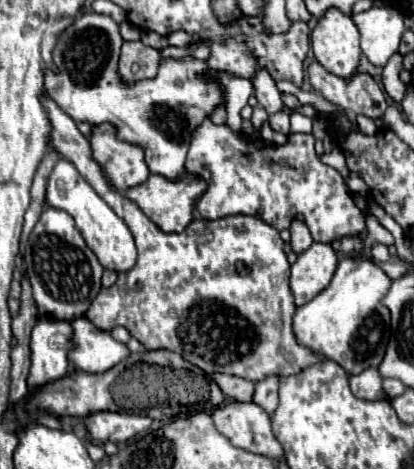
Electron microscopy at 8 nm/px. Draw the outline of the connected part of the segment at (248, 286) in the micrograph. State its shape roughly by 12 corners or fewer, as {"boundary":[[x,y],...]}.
{"boundary":[[42,96],[50,150],[128,224],[132,270],[86,318],[206,374],[322,360],[292,334],[290,264],[254,216],[166,234]]}

